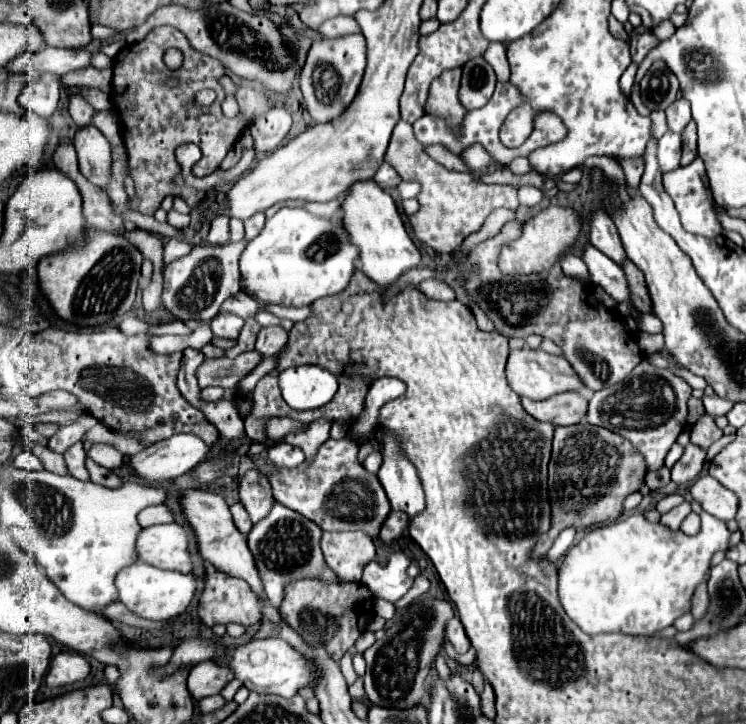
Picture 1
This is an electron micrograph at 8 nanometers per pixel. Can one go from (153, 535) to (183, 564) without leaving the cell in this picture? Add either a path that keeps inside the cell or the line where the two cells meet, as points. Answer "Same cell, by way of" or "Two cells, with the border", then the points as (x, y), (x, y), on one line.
Same cell, by way of (167, 553)

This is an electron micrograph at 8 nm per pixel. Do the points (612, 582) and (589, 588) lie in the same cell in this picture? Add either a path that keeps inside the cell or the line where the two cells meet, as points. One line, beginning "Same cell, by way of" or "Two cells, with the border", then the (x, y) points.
Same cell, by way of (600, 589)

